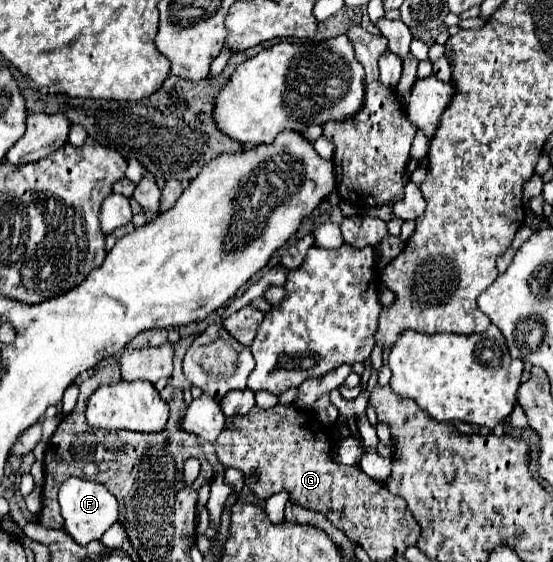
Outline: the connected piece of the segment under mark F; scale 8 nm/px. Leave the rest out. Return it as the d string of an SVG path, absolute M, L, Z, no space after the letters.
M71 477L61 485L59 505L63 517L63 531L69 533L79 545L87 545L93 539L101 539L101 535L117 521L119 515L117 499L101 483L93 483L79 477Z

